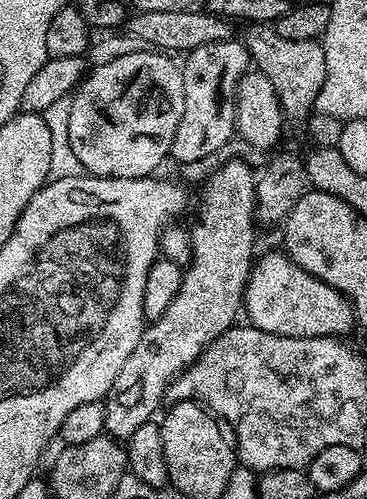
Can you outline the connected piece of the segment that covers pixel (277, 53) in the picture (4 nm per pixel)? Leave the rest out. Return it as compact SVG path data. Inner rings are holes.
M259 26L252 30L255 31L245 38L245 45L256 67L269 76L275 94L288 111L298 108L299 111L308 113L314 107L315 98L327 78L322 43L317 40L287 40L277 36L269 26Z

